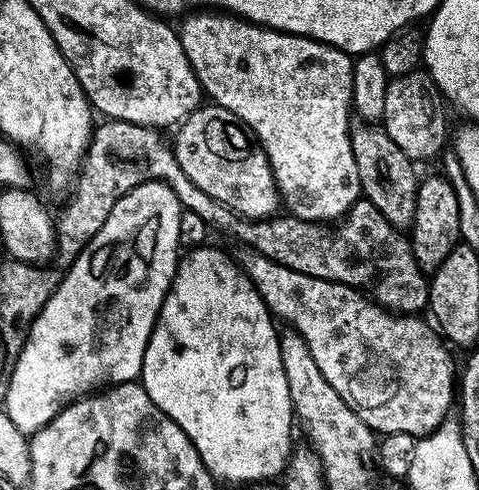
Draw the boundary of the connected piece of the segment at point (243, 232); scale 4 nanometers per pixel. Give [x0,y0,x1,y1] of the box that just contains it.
[53,119,431,315]

